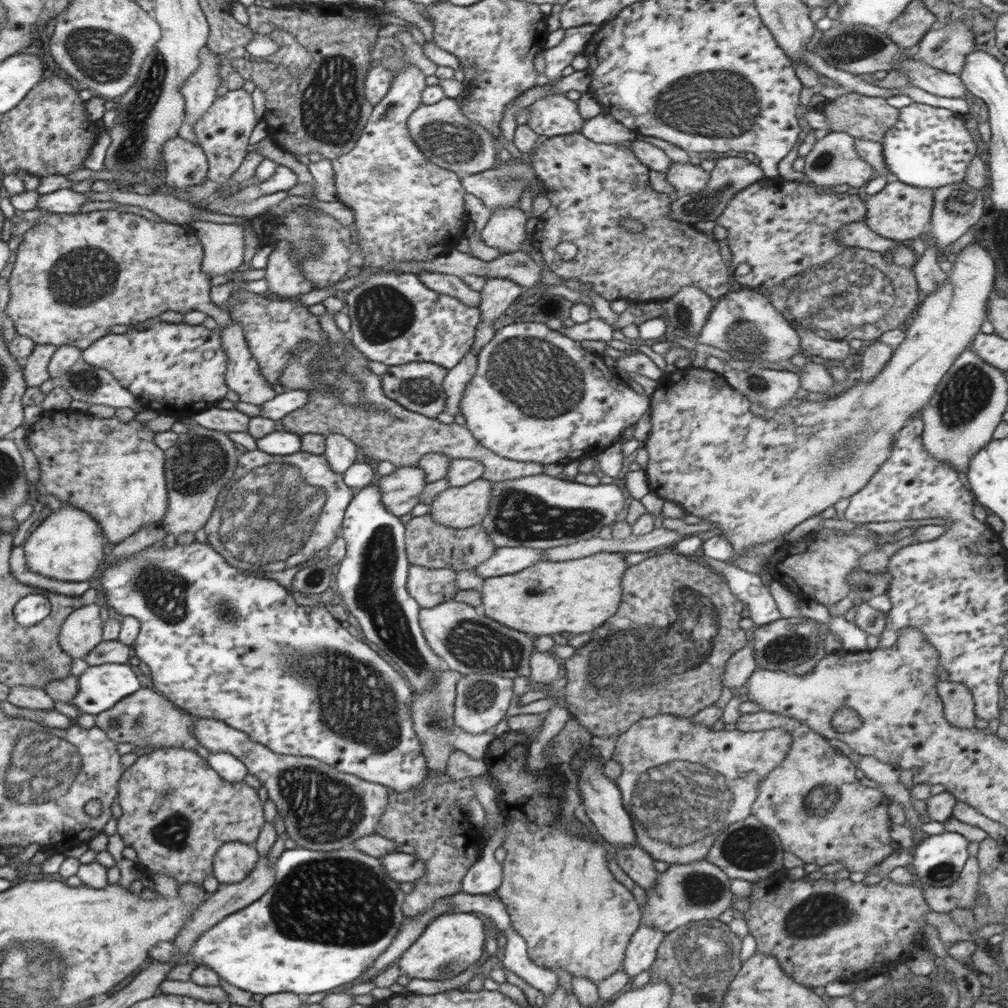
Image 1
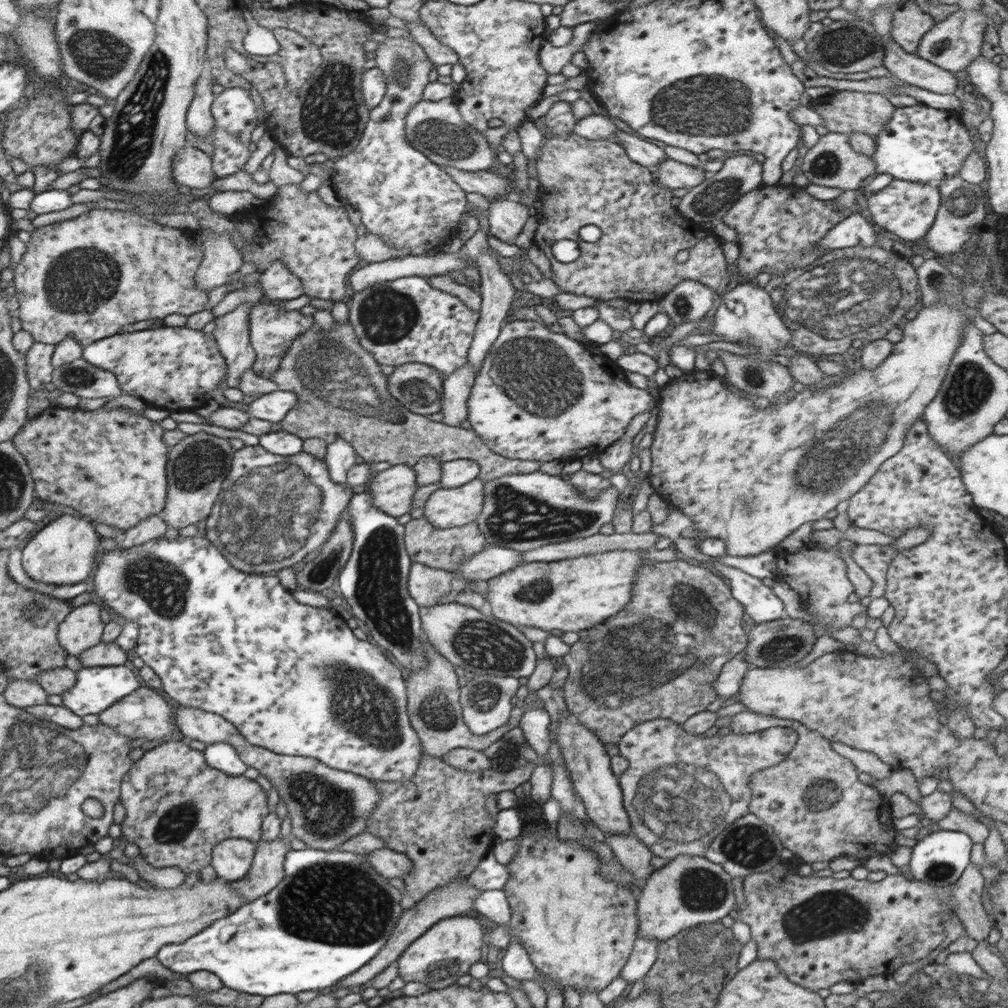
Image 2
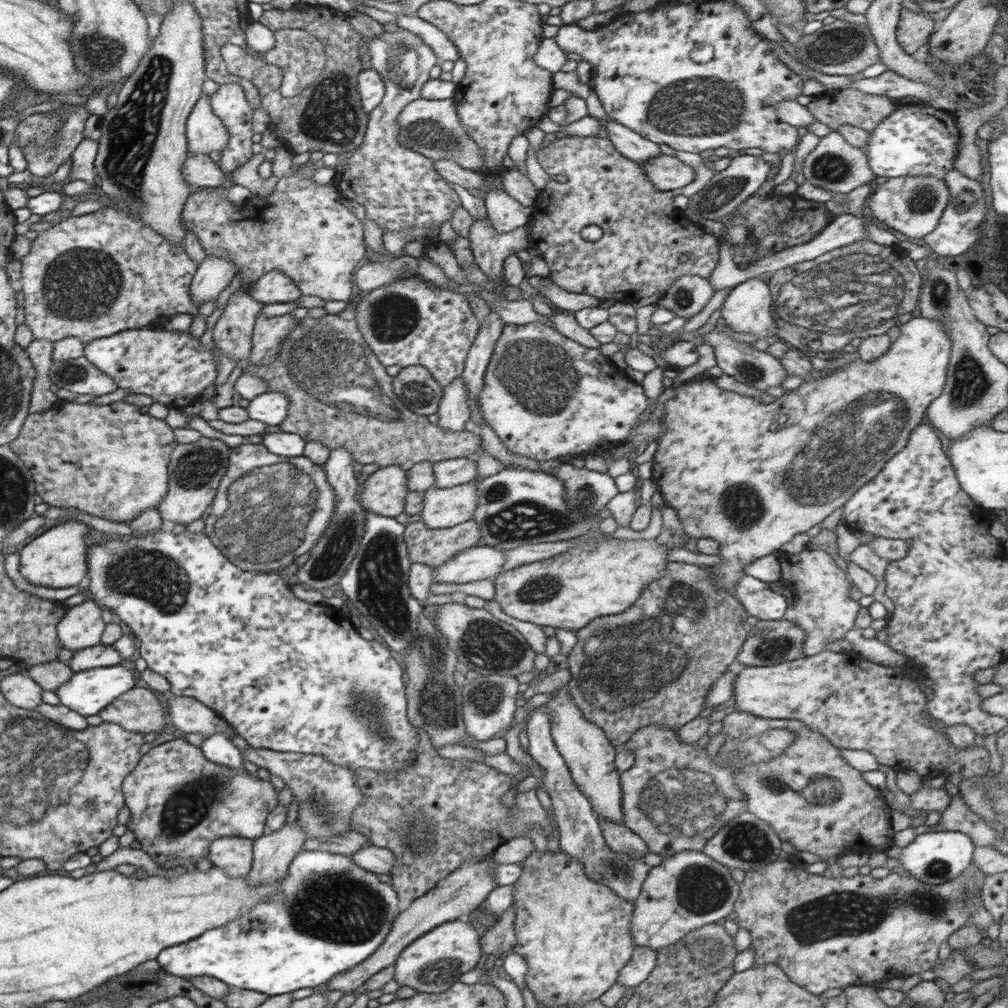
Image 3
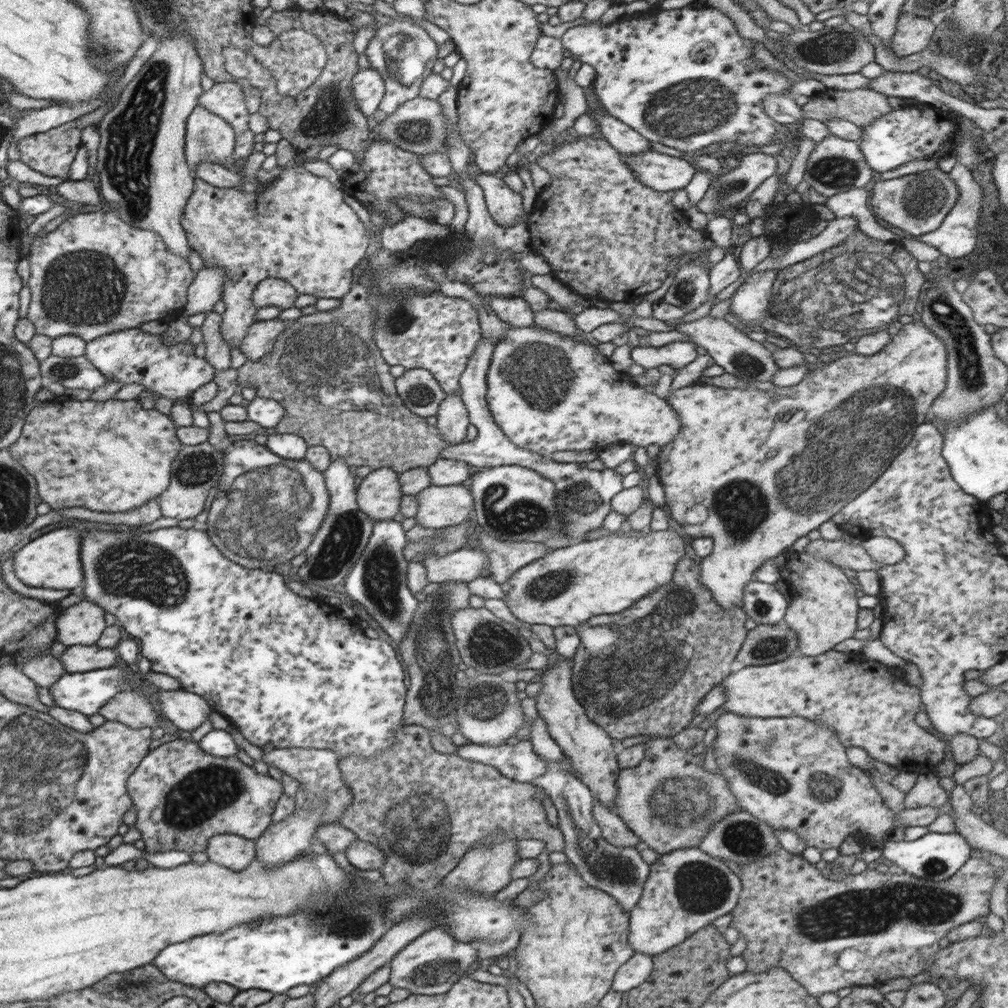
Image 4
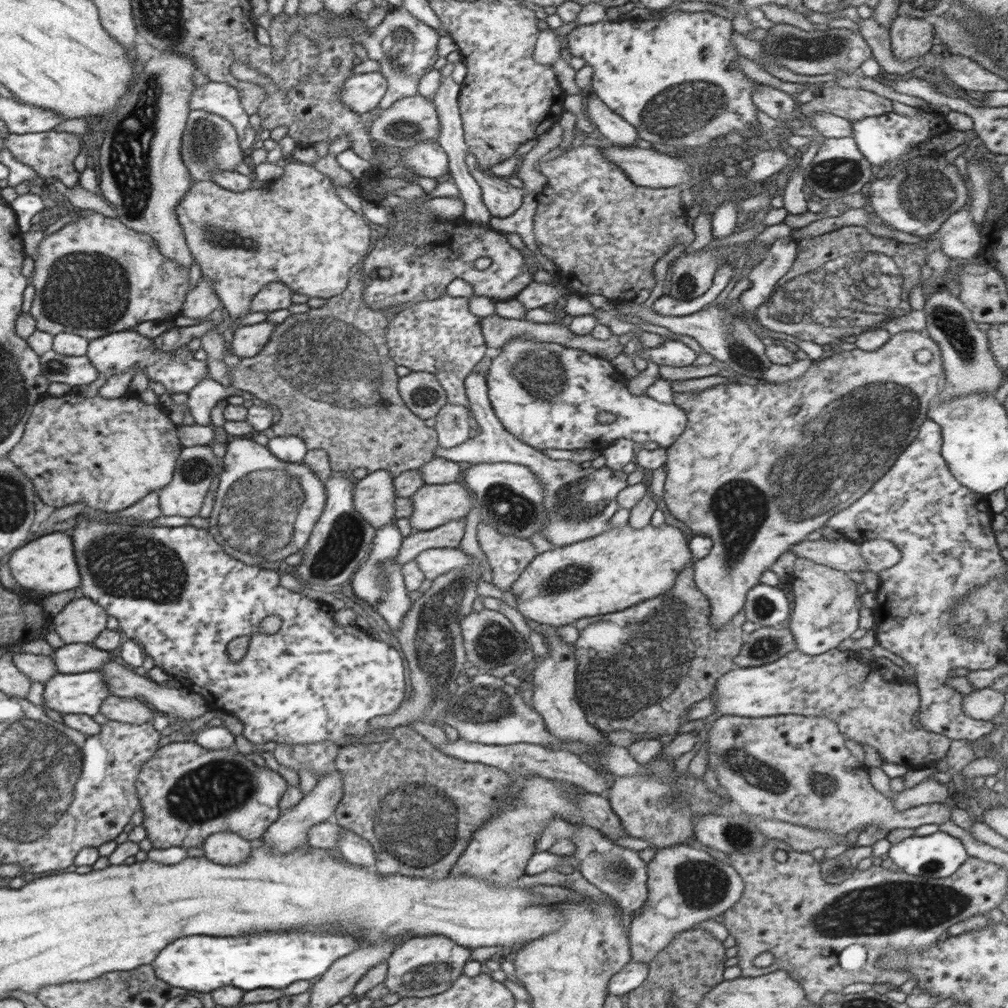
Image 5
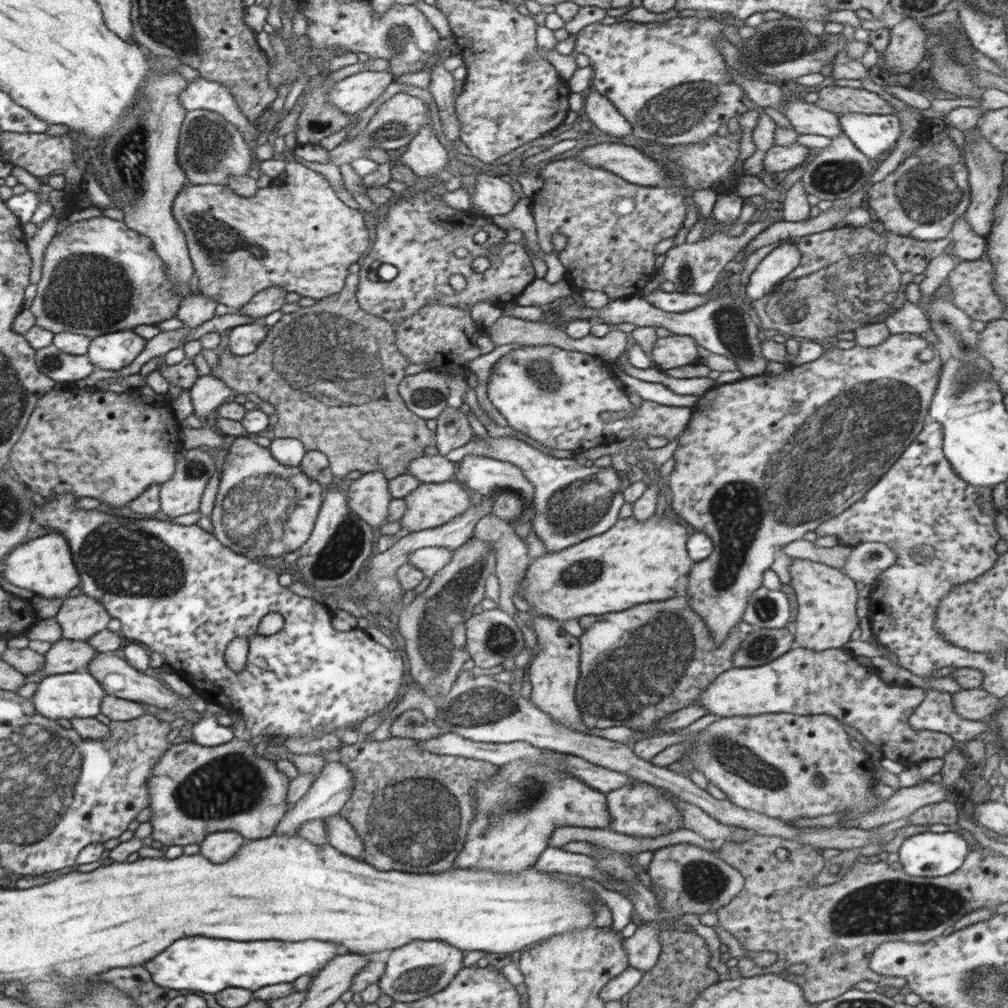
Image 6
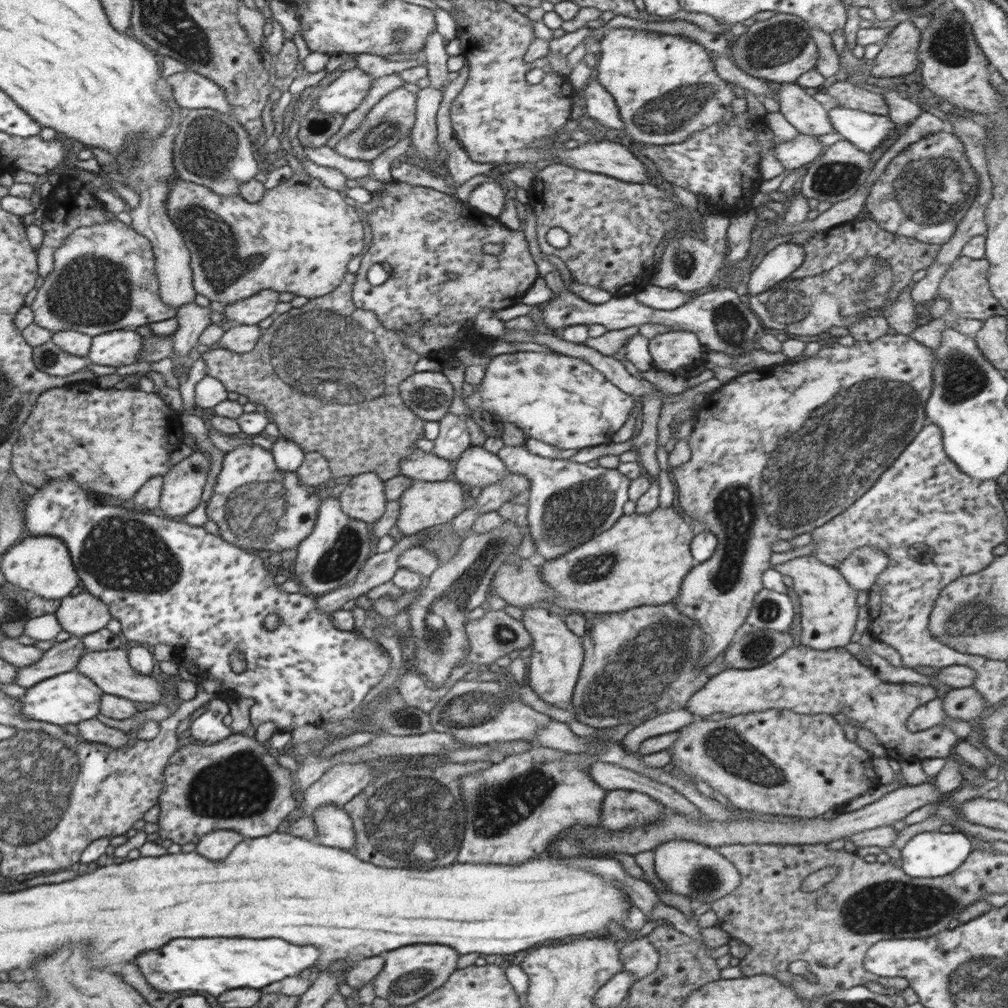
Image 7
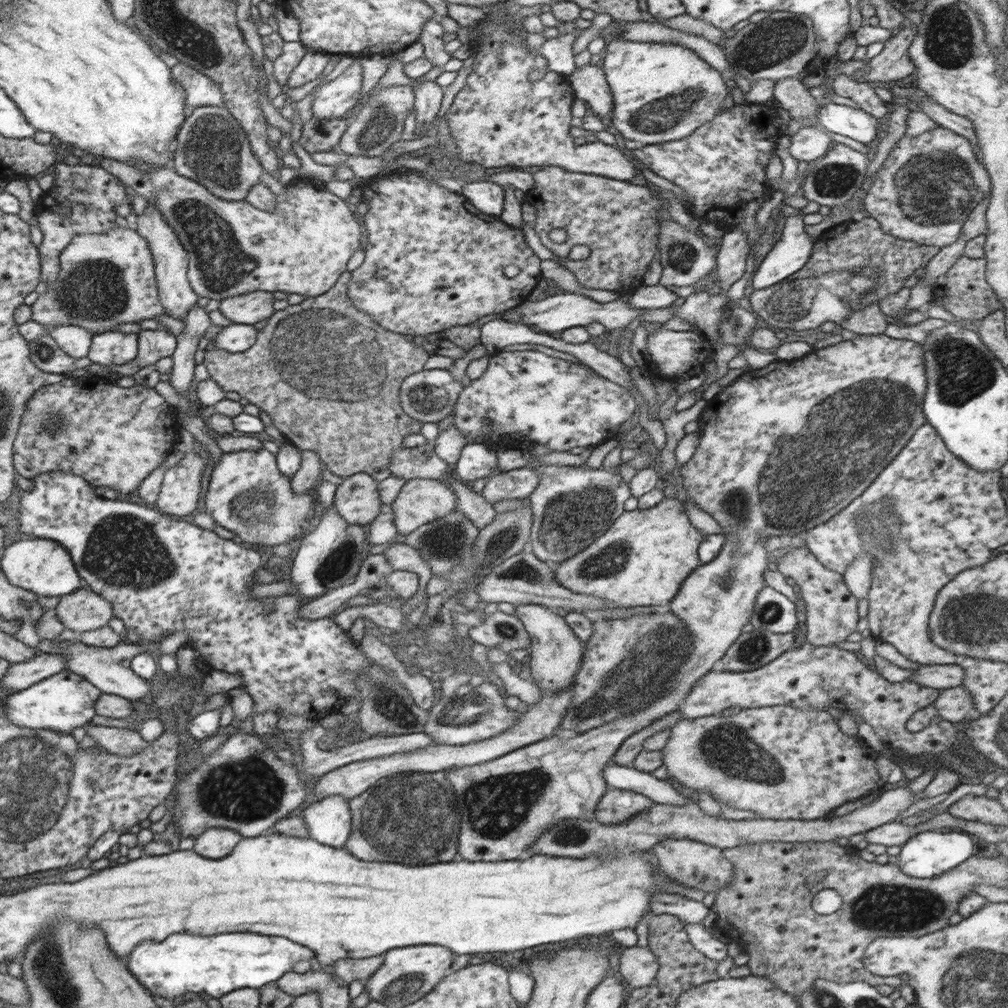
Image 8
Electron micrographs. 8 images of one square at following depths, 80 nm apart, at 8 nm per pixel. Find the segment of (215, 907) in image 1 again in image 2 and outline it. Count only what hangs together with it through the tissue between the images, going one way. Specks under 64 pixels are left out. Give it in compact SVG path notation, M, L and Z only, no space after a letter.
M280 838L274 840L260 840L257 843L252 867L240 881L233 881L234 889L244 897L244 901L253 902L260 896L271 892L282 878L284 878L284 860L286 860L286 853L291 851L290 839L282 841Z

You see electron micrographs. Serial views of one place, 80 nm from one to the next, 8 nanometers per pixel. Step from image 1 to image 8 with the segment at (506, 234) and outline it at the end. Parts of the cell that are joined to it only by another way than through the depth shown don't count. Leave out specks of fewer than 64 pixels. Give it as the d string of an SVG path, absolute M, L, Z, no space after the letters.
M480 180L461 181L462 194L484 214L500 216L504 210L505 188L501 185Z

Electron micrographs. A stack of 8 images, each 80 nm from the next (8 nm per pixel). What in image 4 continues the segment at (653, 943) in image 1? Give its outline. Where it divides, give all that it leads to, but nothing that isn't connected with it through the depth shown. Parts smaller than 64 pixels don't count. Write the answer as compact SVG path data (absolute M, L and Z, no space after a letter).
M634 953L617 971L611 986L616 992L628 992L648 980L654 962L647 954Z

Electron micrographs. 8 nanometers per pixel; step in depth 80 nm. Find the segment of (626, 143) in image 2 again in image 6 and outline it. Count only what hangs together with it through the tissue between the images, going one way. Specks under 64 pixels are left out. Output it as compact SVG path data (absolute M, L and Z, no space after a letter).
M590 88L584 93L584 114L600 129L610 136L630 136L633 126L616 110L616 107L597 90Z

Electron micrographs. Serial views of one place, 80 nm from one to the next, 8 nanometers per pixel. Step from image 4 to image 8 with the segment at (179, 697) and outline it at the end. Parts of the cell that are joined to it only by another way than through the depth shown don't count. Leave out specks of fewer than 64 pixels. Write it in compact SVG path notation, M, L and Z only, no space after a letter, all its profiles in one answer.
M42 639L38 643L38 650L42 653L58 653L66 659L66 670L89 679L103 693L115 694L128 700L141 700L146 697L152 698L152 688L149 679L140 678L131 670L131 661L143 648L136 643L118 643L112 648L93 647L79 640L58 641L58 639Z

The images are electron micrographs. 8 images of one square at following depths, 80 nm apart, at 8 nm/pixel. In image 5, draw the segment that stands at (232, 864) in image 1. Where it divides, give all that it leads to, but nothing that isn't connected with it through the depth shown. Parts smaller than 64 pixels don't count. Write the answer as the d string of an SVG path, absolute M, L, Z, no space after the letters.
M216 833L210 835L202 846L206 859L222 862L222 866L232 866L244 862L253 850L254 843L236 833Z

